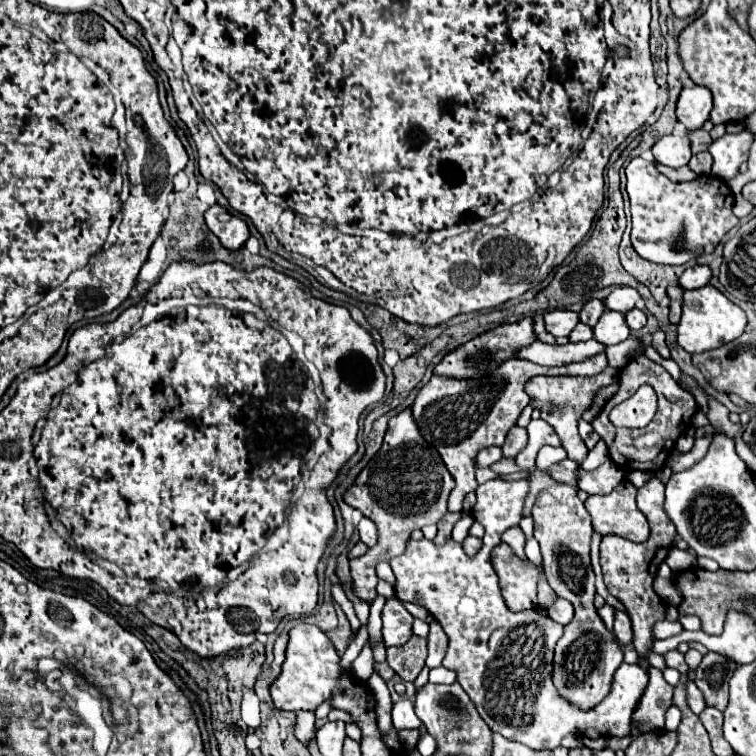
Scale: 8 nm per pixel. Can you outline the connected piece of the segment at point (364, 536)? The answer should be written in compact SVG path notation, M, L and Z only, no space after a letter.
M361 518L357 530L359 530L359 538L361 538L363 544L367 544L369 548L375 546L375 542L377 542L377 534L375 534L375 526L373 526L373 522L369 522L367 518Z

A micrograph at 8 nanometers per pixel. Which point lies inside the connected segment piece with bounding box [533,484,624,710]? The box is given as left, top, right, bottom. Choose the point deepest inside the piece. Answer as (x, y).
(586, 657)

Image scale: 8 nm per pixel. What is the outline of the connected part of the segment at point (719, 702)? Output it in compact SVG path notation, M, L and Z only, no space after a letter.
M707 652L701 666L697 668L697 688L705 696L705 704L717 710L727 708L729 700L729 678L733 676L737 664L717 652Z

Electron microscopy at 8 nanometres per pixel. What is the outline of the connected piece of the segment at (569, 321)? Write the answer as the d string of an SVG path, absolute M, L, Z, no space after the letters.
M551 310L543 314L543 320L545 320L545 330L549 330L549 334L569 336L575 324L579 322L579 316L569 310Z

